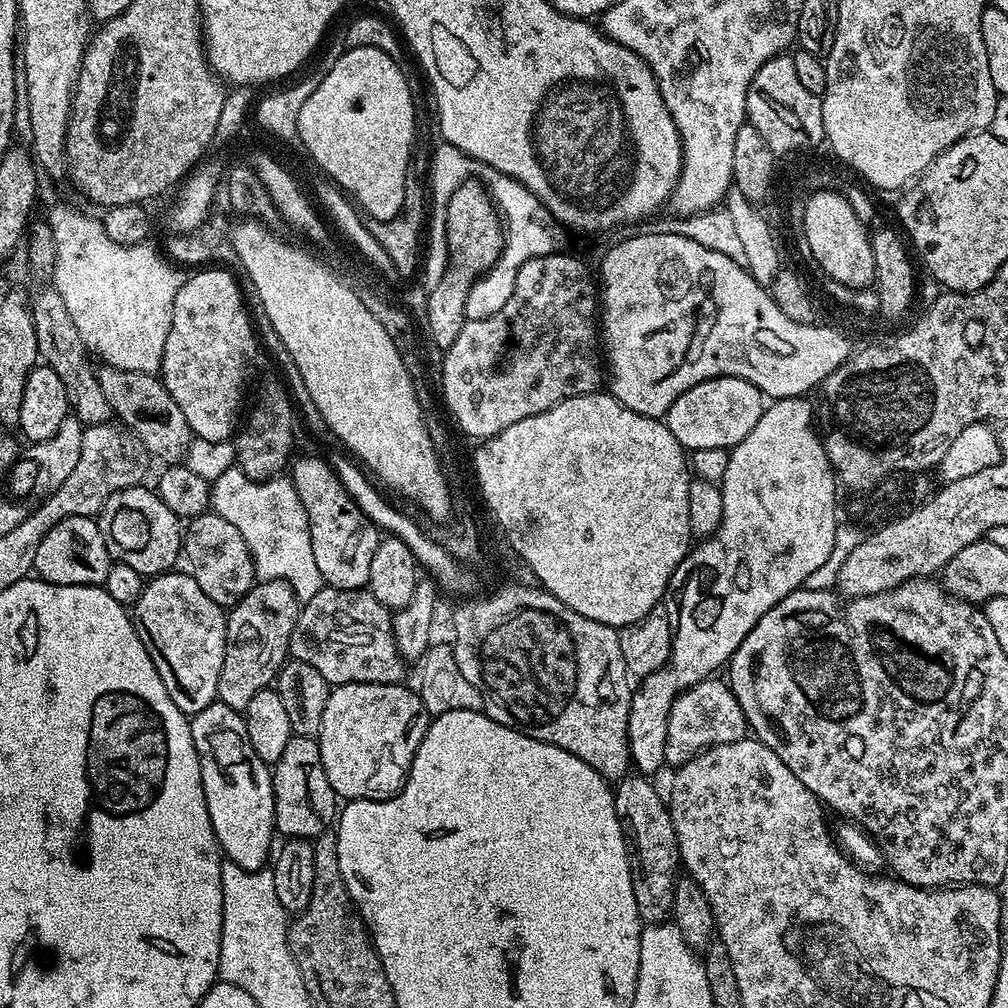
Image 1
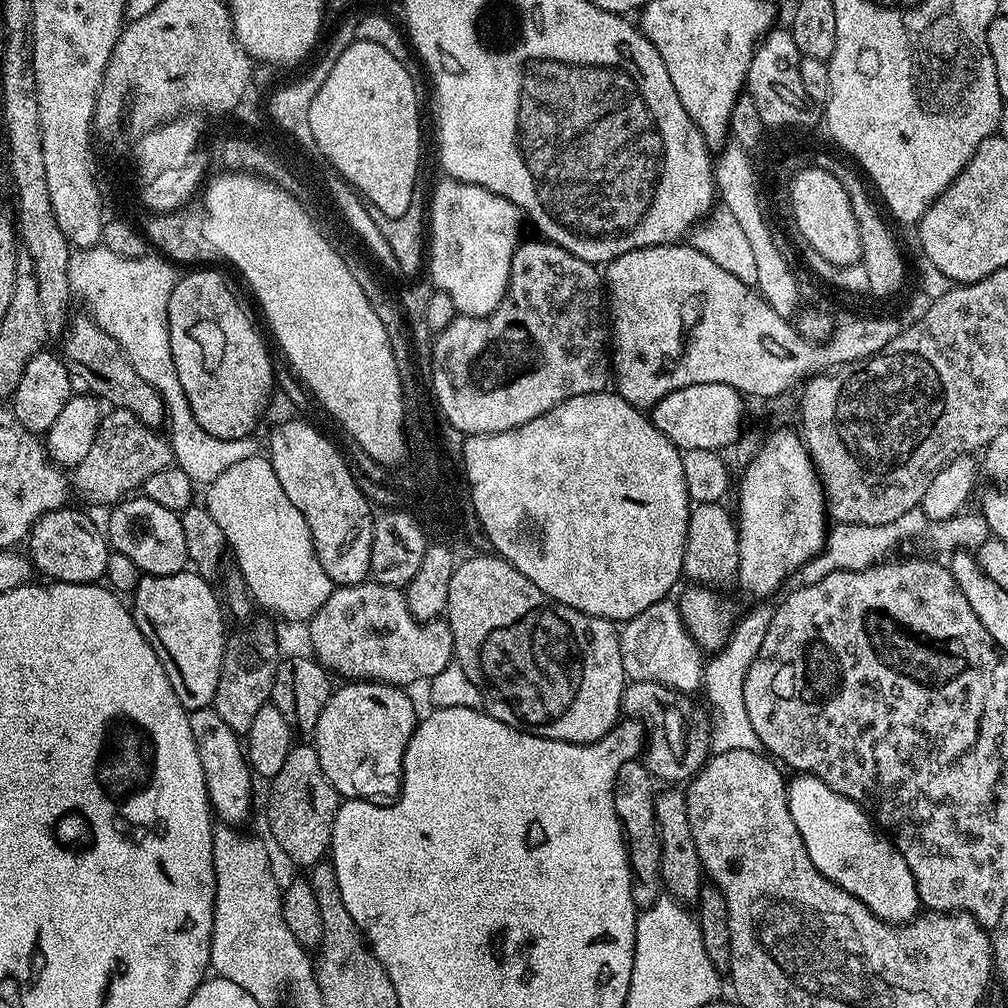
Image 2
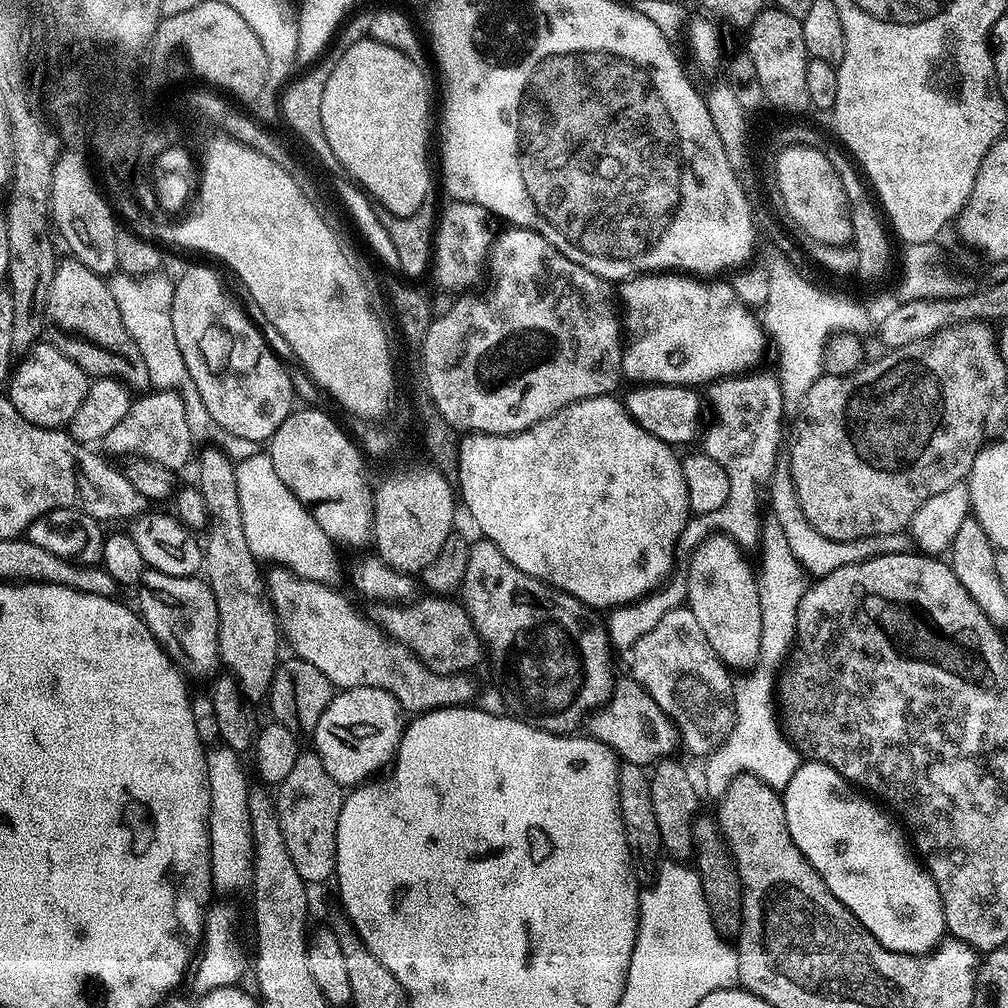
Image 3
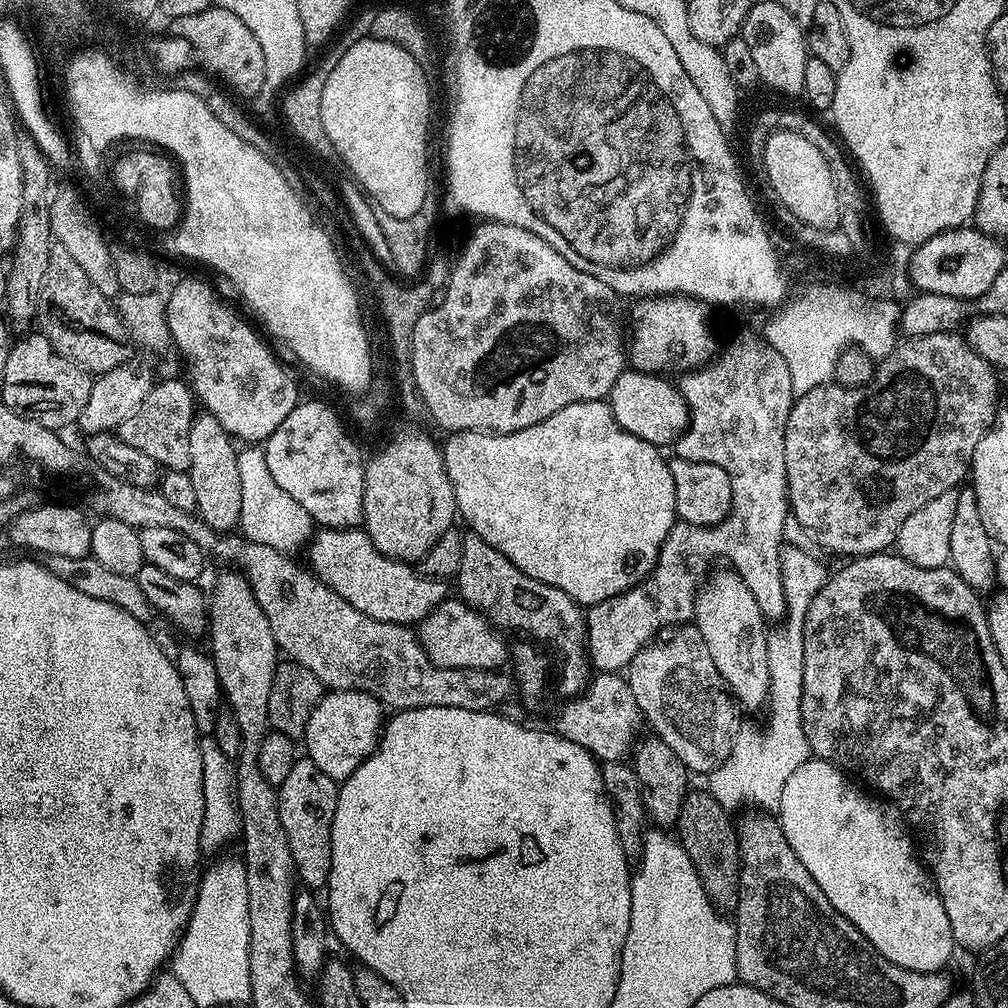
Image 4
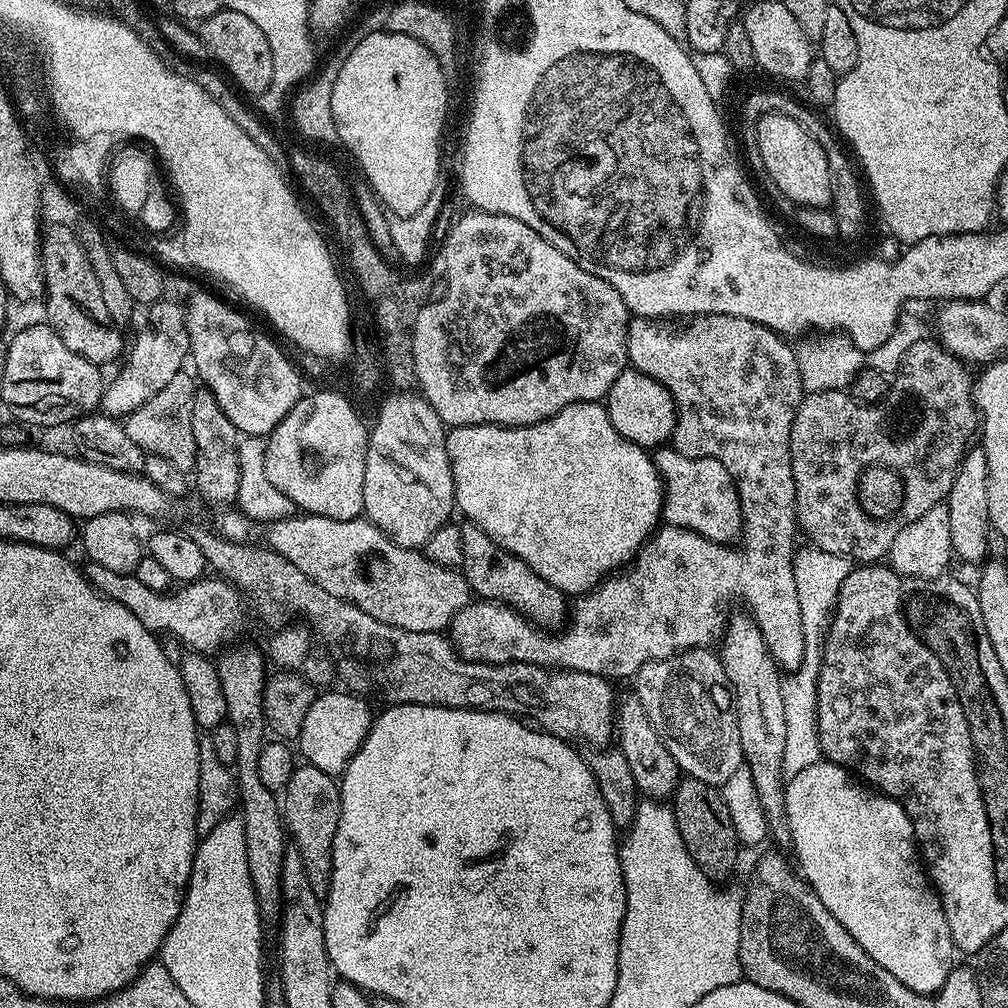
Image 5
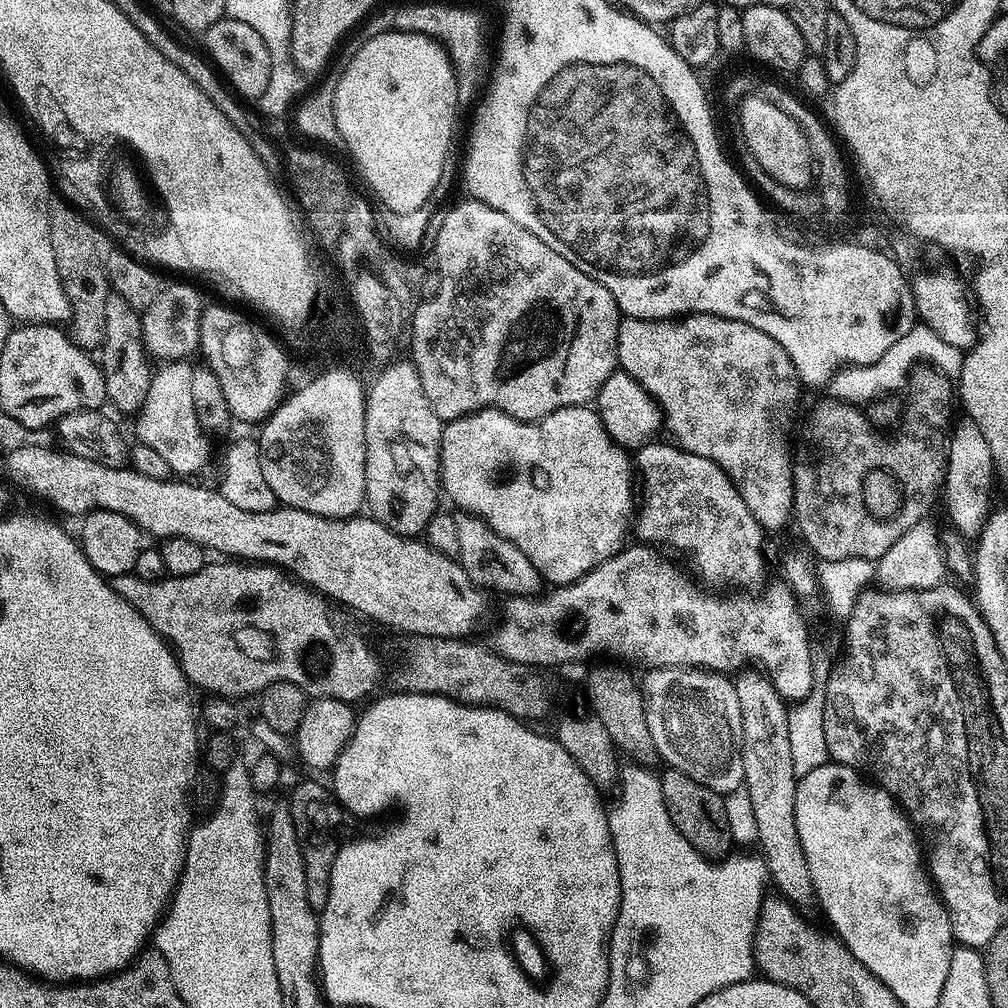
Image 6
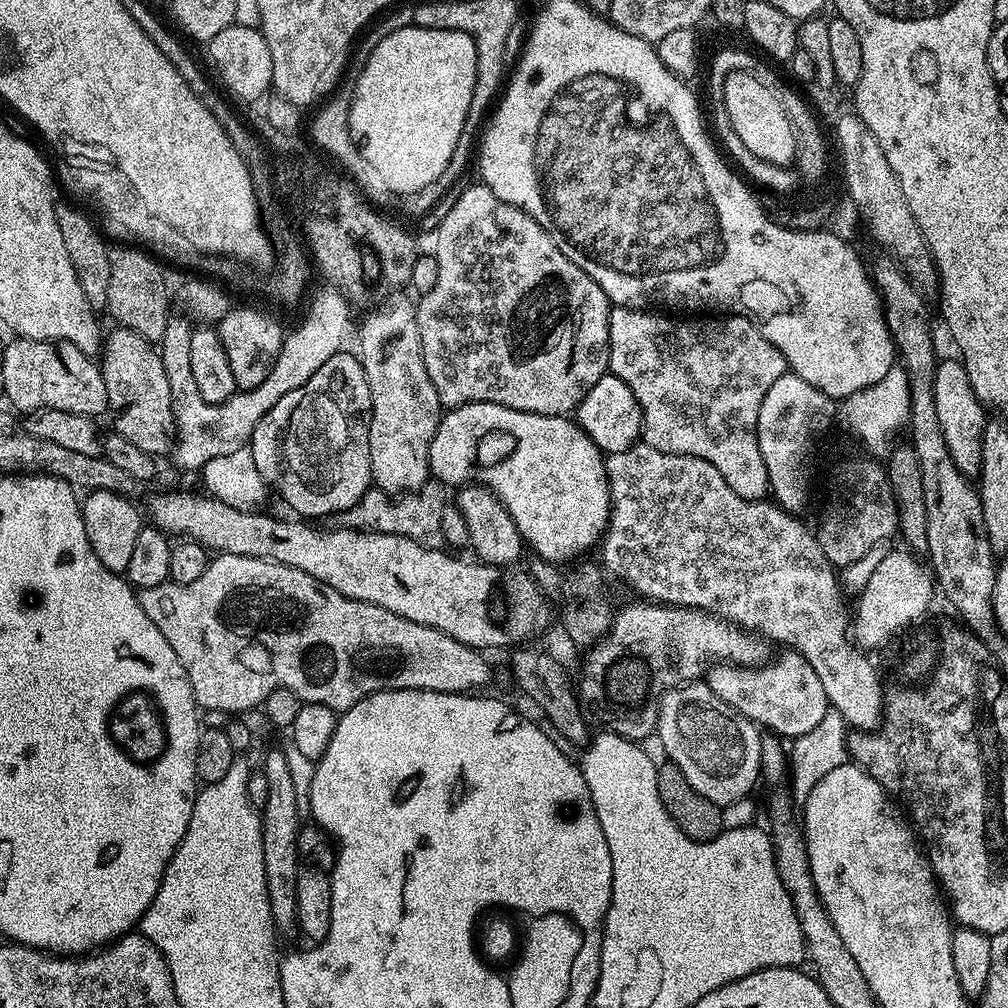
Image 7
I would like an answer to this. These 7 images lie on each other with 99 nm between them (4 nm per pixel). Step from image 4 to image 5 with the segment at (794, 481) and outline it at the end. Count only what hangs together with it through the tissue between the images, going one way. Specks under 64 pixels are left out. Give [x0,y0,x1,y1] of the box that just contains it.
[790,338,978,562]

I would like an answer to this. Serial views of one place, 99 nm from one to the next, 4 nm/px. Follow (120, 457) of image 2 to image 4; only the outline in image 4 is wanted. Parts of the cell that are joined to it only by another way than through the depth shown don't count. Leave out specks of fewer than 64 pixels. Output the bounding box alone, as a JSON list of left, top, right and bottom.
[118,378,194,472]

